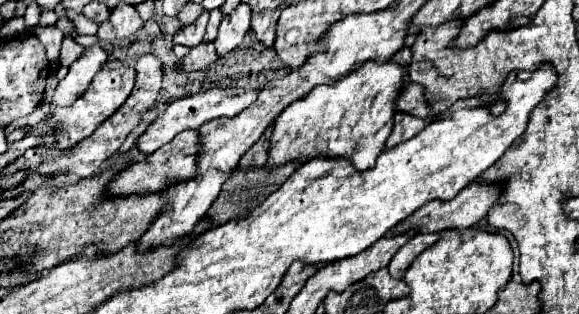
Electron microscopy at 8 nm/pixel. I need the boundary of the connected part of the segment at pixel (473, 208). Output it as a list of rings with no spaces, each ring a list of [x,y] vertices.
[[[473,182],[473,184],[469,184],[469,188],[465,188],[465,192],[459,192],[453,200],[447,200],[447,202],[435,202],[433,200],[433,204],[425,204],[423,208],[413,212],[413,216],[409,216],[409,220],[401,220],[401,224],[397,224],[397,228],[393,228],[391,232],[397,236],[397,234],[409,232],[411,228],[417,230],[419,234],[471,228],[473,224],[477,224],[481,218],[487,216],[489,208],[495,204],[495,200],[499,200],[499,194],[501,194],[501,188],[497,184]]]

